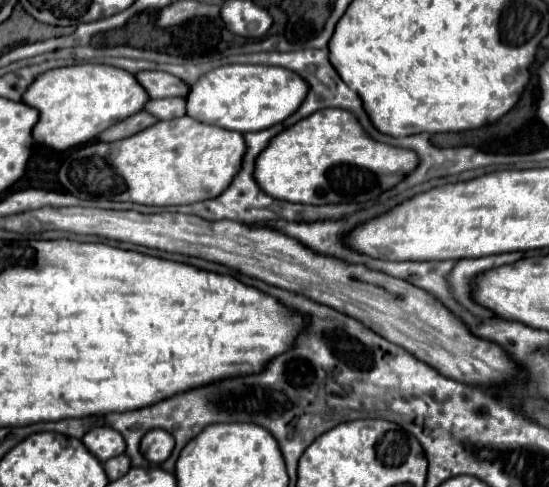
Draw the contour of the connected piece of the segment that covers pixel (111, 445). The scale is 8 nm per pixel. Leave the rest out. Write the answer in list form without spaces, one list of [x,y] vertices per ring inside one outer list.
[[[94,427],[82,437],[84,445],[90,449],[92,455],[96,455],[102,463],[112,459],[114,455],[122,455],[126,449],[126,443],[118,431],[110,427]]]

